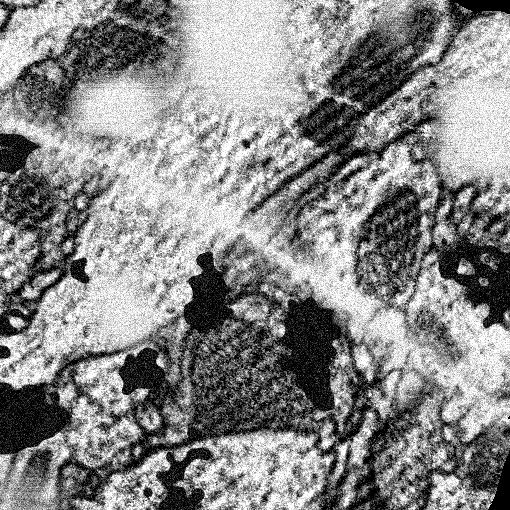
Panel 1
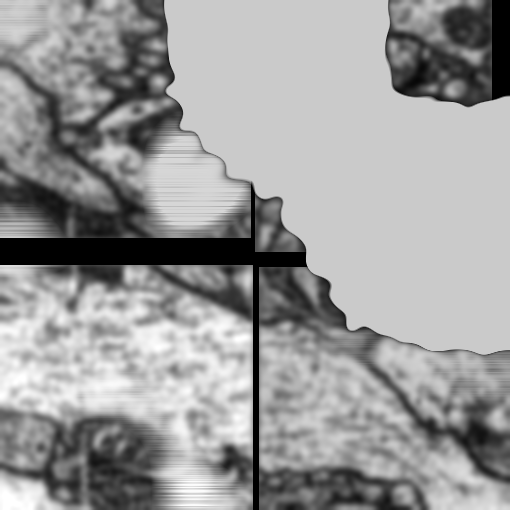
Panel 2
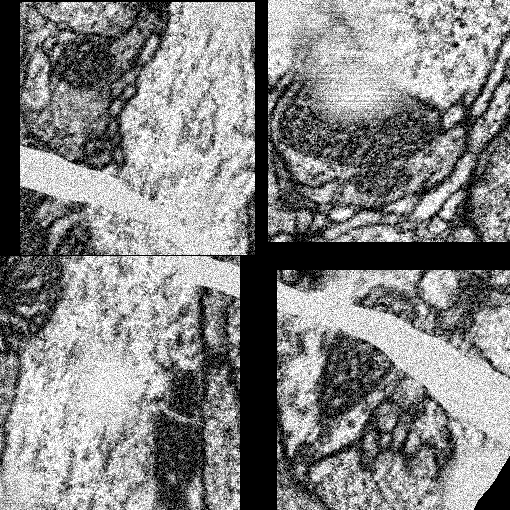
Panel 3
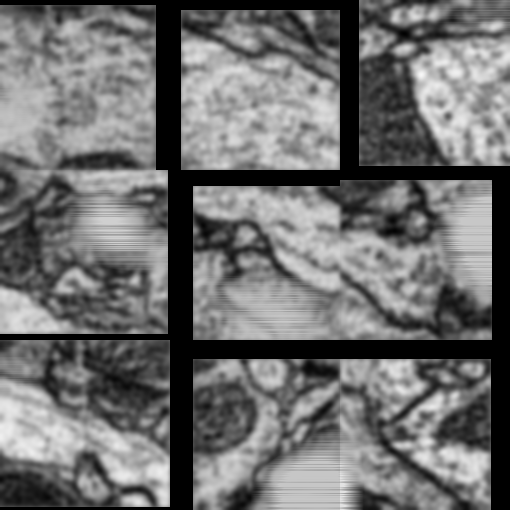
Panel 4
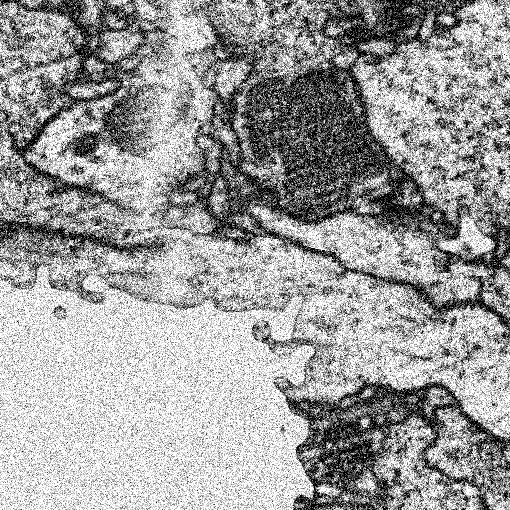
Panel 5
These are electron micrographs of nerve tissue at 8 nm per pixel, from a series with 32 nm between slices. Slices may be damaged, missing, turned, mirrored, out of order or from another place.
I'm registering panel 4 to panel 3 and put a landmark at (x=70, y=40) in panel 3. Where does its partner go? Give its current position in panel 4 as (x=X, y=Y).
(x=134, y=272)

